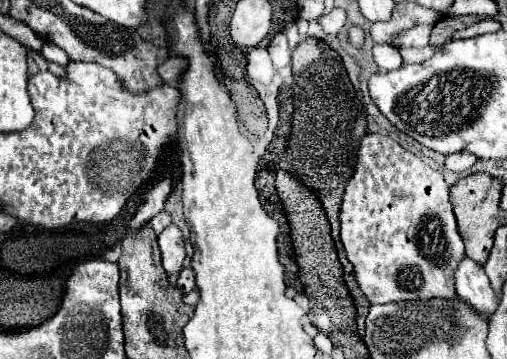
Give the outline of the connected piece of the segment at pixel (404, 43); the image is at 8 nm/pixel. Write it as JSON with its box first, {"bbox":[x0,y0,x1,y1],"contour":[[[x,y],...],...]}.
{"bbox":[395,25,433,48],"contour":[[[417,25],[402,32],[395,40],[395,47],[407,48],[407,46],[415,46],[415,48],[424,48],[429,45],[432,29],[433,25]]]}

